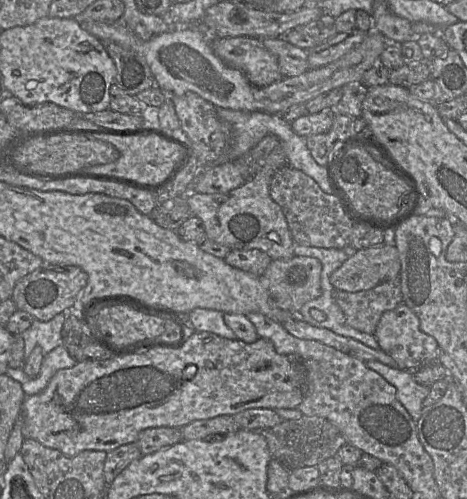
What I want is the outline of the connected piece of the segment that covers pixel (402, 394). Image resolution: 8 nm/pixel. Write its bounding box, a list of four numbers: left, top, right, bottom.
[366,361,430,422]

